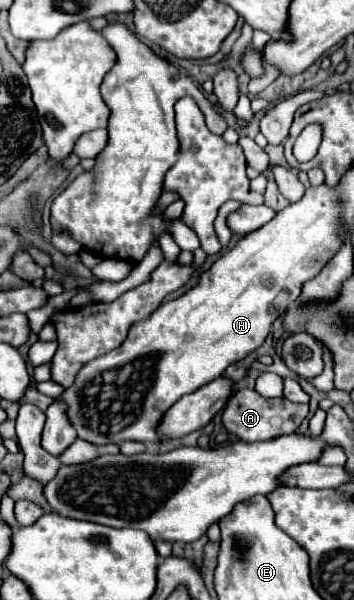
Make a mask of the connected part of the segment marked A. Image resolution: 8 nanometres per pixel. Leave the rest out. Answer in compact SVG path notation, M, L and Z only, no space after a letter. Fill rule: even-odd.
M239 389L223 409L223 425L229 433L237 435L241 441L249 441L249 443L267 441L267 439L297 431L301 421L307 417L307 411L309 411L307 403L299 405L285 397L267 399L267 397L261 397L255 389Z

